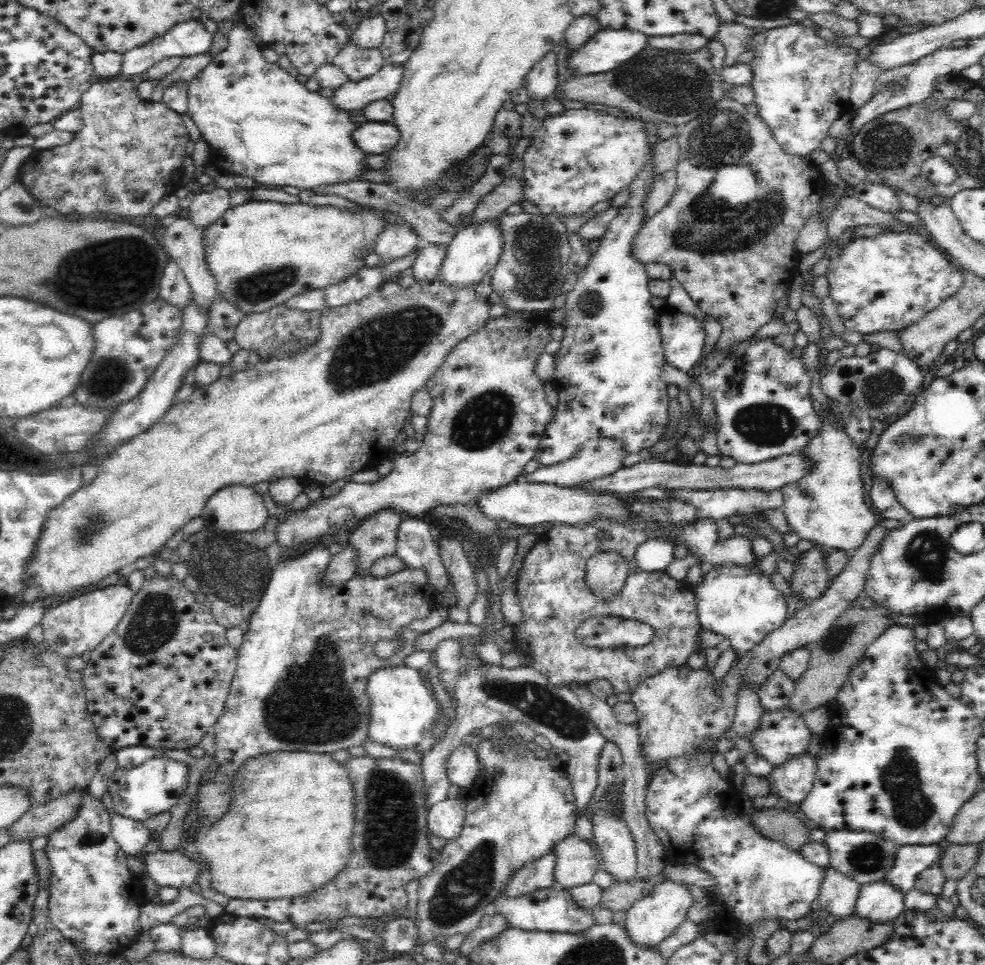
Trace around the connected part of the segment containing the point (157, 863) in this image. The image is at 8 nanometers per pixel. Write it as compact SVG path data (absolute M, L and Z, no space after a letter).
M178 851L148 852L140 857L146 876L159 887L180 889L196 882L200 865Z

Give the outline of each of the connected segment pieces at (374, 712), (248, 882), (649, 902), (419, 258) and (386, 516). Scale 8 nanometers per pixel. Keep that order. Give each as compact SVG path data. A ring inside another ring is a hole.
M405 665L378 669L369 676L368 682L369 701L372 703L369 703L370 720L367 738L374 743L384 744L390 748L398 749L398 751L401 748L408 748L408 750L414 750L417 753L430 751L434 746L430 728L432 728L434 720L436 720L439 703L432 697L432 693L424 686L424 682L422 682L417 670L408 668Z
M277 751L256 756L246 760L232 778L234 790L234 804L230 804L230 812L217 820L218 824L201 828L189 845L191 850L200 853L210 873L210 887L229 899L240 900L278 900L292 899L316 891L317 888L329 883L338 872L346 866L351 851L351 840L354 828L353 785L350 784L349 773L343 764L332 760L330 754L316 754L310 752Z
M664 880L654 886L649 896L636 901L625 912L625 931L635 945L656 946L666 940L675 928L678 928L683 918L686 918L686 910L690 904L692 904L692 898L680 883Z
M422 244L410 266L414 280L422 284L423 281L432 281L438 278L446 252L446 245Z
M382 509L361 521L348 533L346 540L356 551L354 578L365 579L371 574L371 566L380 558L392 556L397 549L397 530L400 514Z

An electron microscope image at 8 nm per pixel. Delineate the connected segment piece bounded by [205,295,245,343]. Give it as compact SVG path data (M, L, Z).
M216 295L211 308L208 310L208 315L209 320L206 322L205 330L226 343L233 338L236 324L244 318L245 314L242 310Z

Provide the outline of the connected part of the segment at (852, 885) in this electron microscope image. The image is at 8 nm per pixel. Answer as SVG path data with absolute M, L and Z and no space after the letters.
M826 866L817 897L823 913L832 914L837 919L848 917L855 910L860 886L853 878Z

